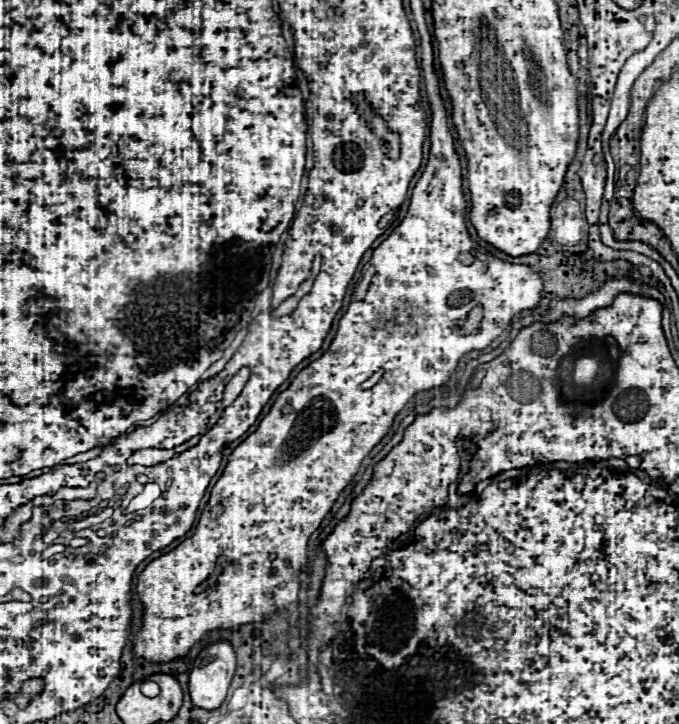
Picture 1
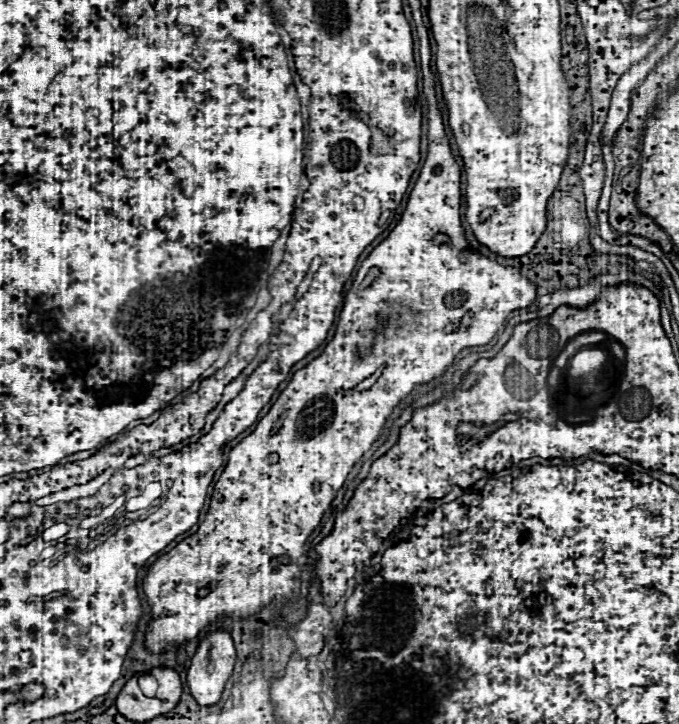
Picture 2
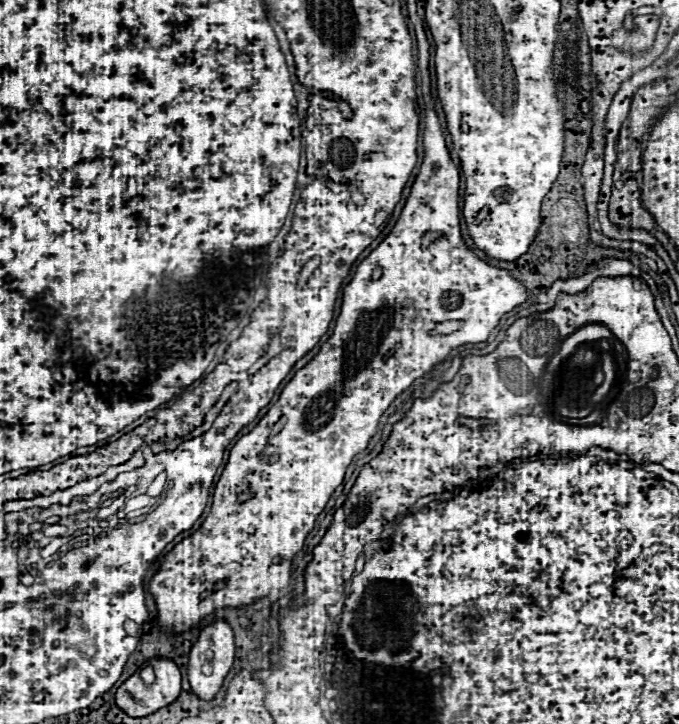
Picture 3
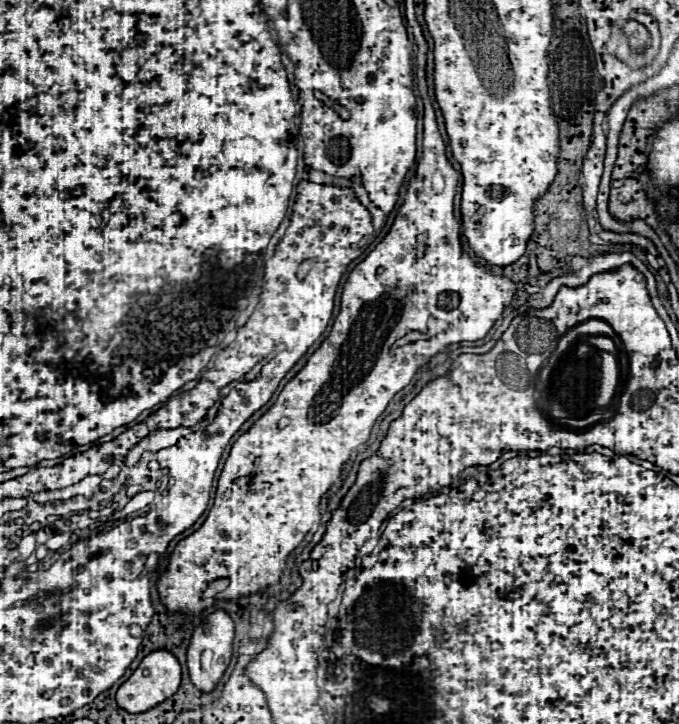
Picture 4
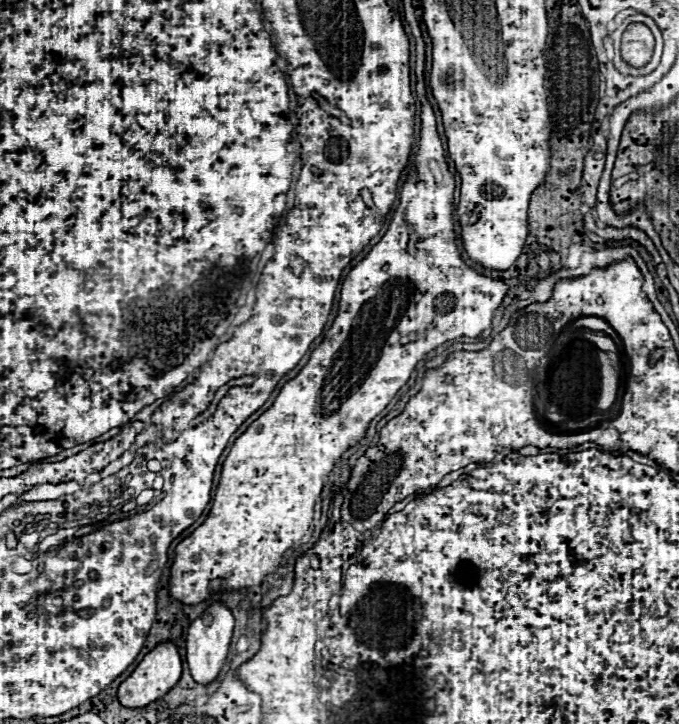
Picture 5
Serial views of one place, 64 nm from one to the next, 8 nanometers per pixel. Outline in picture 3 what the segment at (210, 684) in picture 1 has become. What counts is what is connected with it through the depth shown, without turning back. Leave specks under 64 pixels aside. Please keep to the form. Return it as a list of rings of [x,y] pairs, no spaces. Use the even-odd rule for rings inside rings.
[[[214,620],[208,626],[204,626],[198,634],[198,640],[194,642],[190,656],[188,656],[188,680],[192,686],[192,692],[198,694],[202,700],[212,700],[216,692],[220,690],[226,674],[230,672],[234,662],[234,634],[226,620]]]

